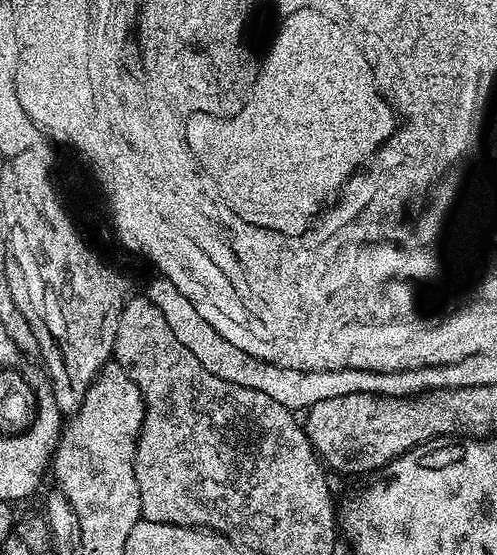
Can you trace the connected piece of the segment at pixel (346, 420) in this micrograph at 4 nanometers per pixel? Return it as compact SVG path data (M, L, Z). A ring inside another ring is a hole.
M427 394L426 402L370 402L370 398L332 396L332 400L320 400L305 411L304 429L327 471L369 475L413 446L441 439L438 430L450 430L450 426L446 426L446 414L438 406L442 402L438 398L430 402Z

